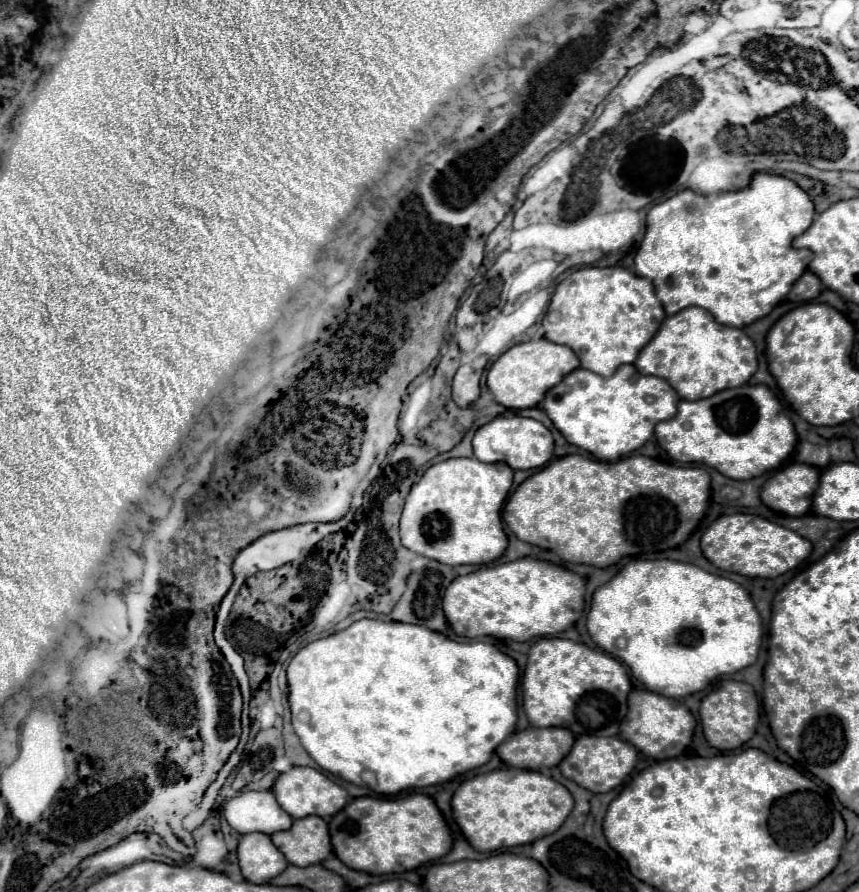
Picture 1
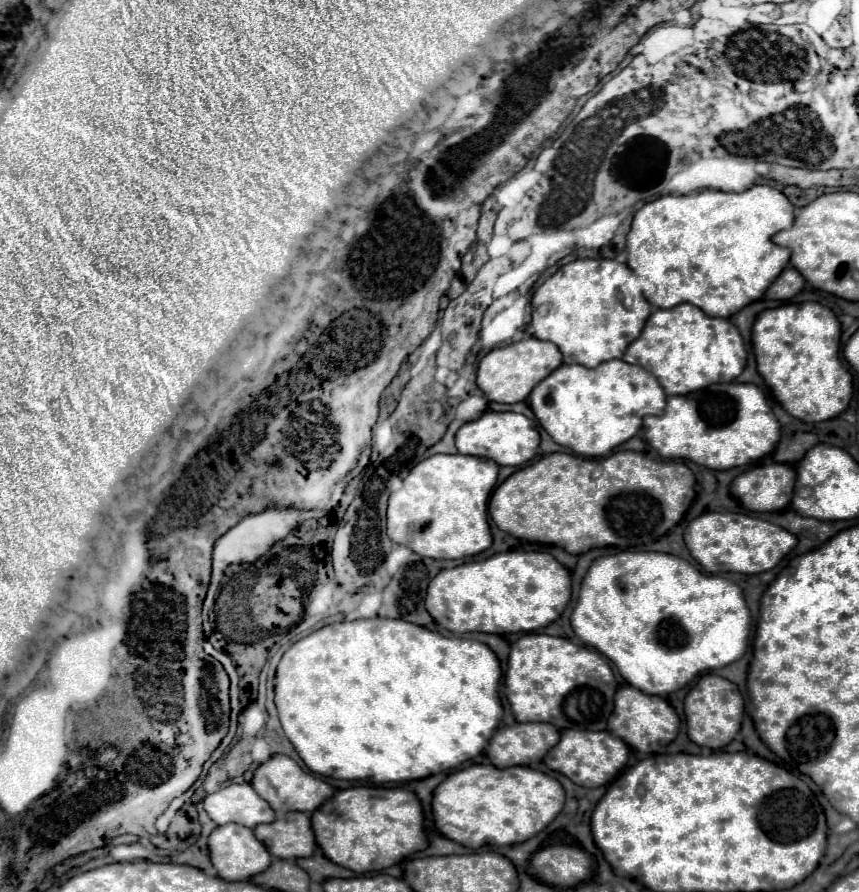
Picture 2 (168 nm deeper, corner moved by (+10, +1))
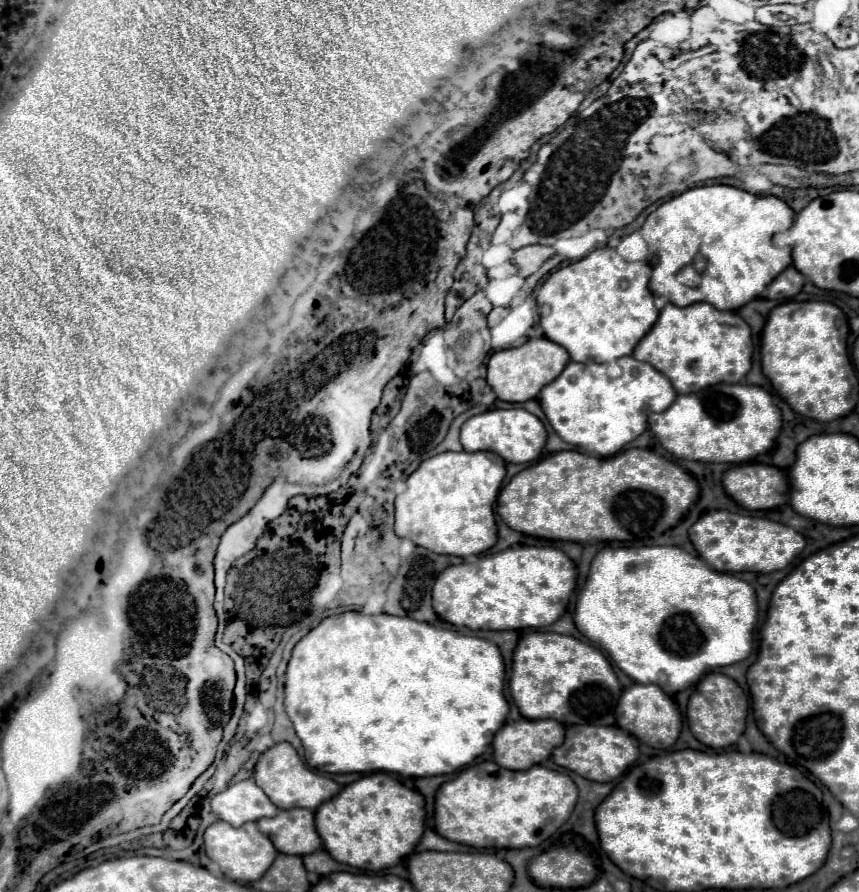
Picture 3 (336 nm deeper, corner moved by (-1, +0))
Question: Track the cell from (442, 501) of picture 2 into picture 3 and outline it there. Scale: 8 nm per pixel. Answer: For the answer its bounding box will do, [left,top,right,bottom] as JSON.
[396,452,506,556]

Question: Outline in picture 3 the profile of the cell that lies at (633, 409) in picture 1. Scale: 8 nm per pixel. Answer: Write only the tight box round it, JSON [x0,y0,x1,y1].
[538,356,676,456]

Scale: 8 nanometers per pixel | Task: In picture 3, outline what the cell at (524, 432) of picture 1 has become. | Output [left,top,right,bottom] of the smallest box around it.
[460,408,548,464]

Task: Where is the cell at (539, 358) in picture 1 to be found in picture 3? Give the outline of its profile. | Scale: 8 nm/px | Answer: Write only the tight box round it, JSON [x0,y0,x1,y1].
[488,338,570,402]

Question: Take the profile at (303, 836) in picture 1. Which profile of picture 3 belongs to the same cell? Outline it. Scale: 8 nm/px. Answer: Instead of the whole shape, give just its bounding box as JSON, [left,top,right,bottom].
[258,808,322,856]

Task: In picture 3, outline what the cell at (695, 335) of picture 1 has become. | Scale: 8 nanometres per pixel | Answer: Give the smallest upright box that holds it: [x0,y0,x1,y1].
[634,302,752,394]

